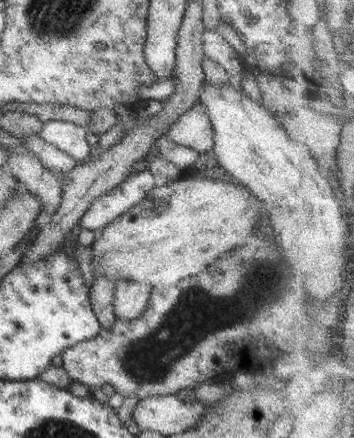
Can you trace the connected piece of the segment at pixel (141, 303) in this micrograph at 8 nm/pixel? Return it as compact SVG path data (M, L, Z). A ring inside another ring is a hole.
M120 278L115 283L113 304L116 308L116 318L137 320L141 311L148 305L151 287L144 282Z

